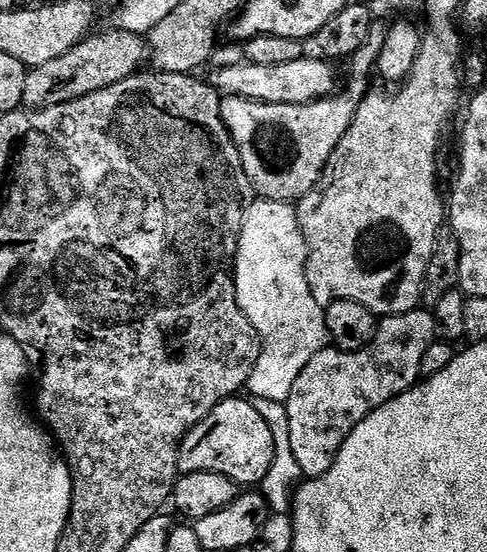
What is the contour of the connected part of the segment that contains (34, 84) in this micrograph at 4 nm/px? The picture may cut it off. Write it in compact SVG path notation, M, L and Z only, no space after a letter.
M110 27L106 33L94 32L71 47L67 55L59 55L59 59L51 59L51 63L43 63L29 70L27 87L23 90L25 105L30 109L46 109L52 105L74 101L83 95L91 95L103 87L123 83L123 79L142 72L150 57L151 50L142 34L116 27Z

